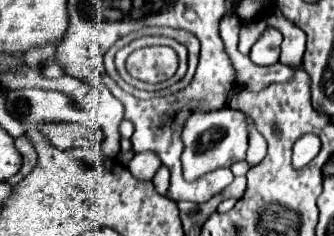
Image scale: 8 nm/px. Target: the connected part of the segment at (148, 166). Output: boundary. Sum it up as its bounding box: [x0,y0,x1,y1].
[128,151,162,179]

